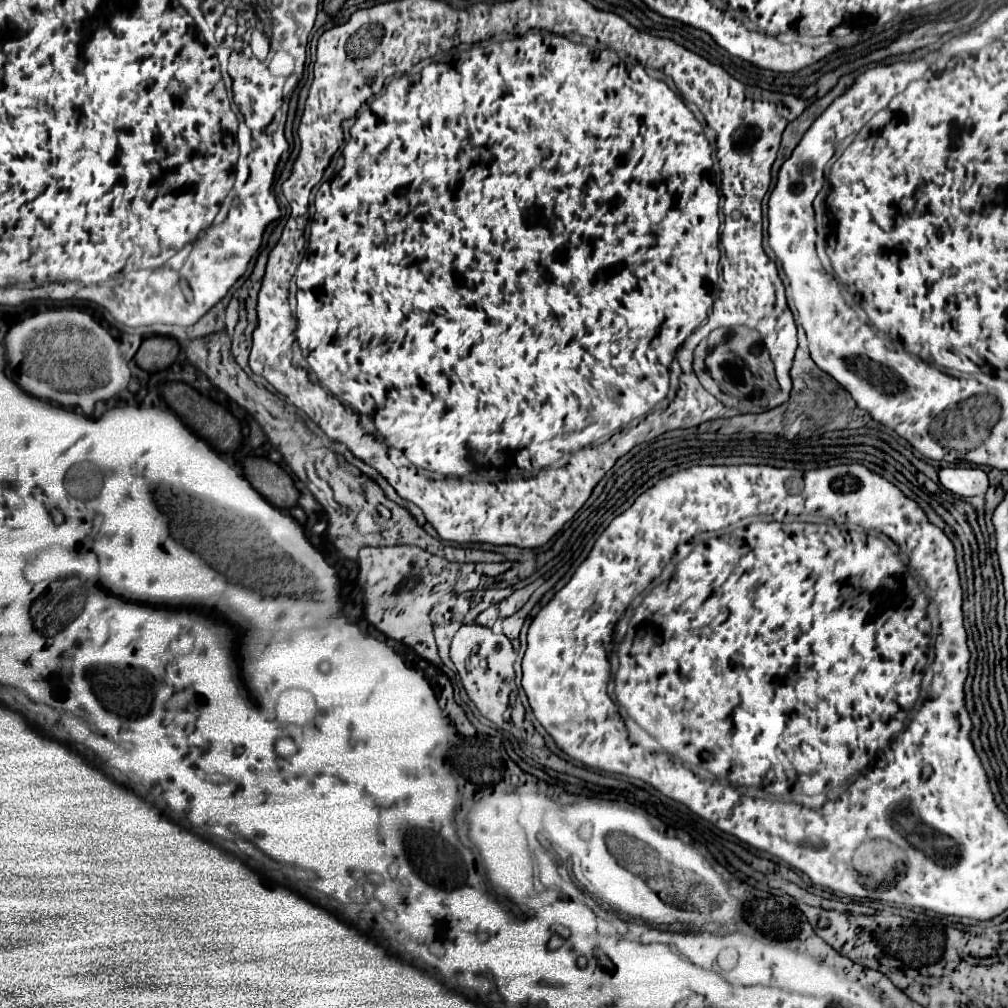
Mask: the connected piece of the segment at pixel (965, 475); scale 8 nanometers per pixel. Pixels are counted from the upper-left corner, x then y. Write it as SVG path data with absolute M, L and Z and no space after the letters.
M947 467L939 471L939 479L949 491L963 497L985 495L989 489L987 473L977 467Z

